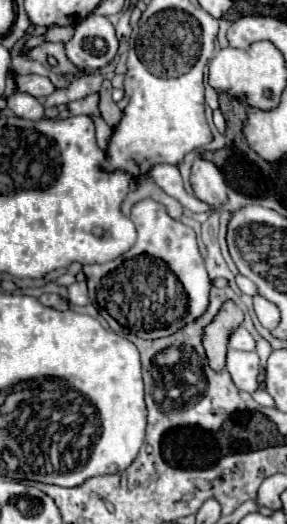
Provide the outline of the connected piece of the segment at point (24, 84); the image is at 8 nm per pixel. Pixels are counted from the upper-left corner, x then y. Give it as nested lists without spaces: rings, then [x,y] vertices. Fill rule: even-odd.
[[[16,76],[16,84],[20,92],[26,92],[34,98],[40,96],[50,96],[52,92],[56,92],[56,86],[46,78],[46,76]]]

